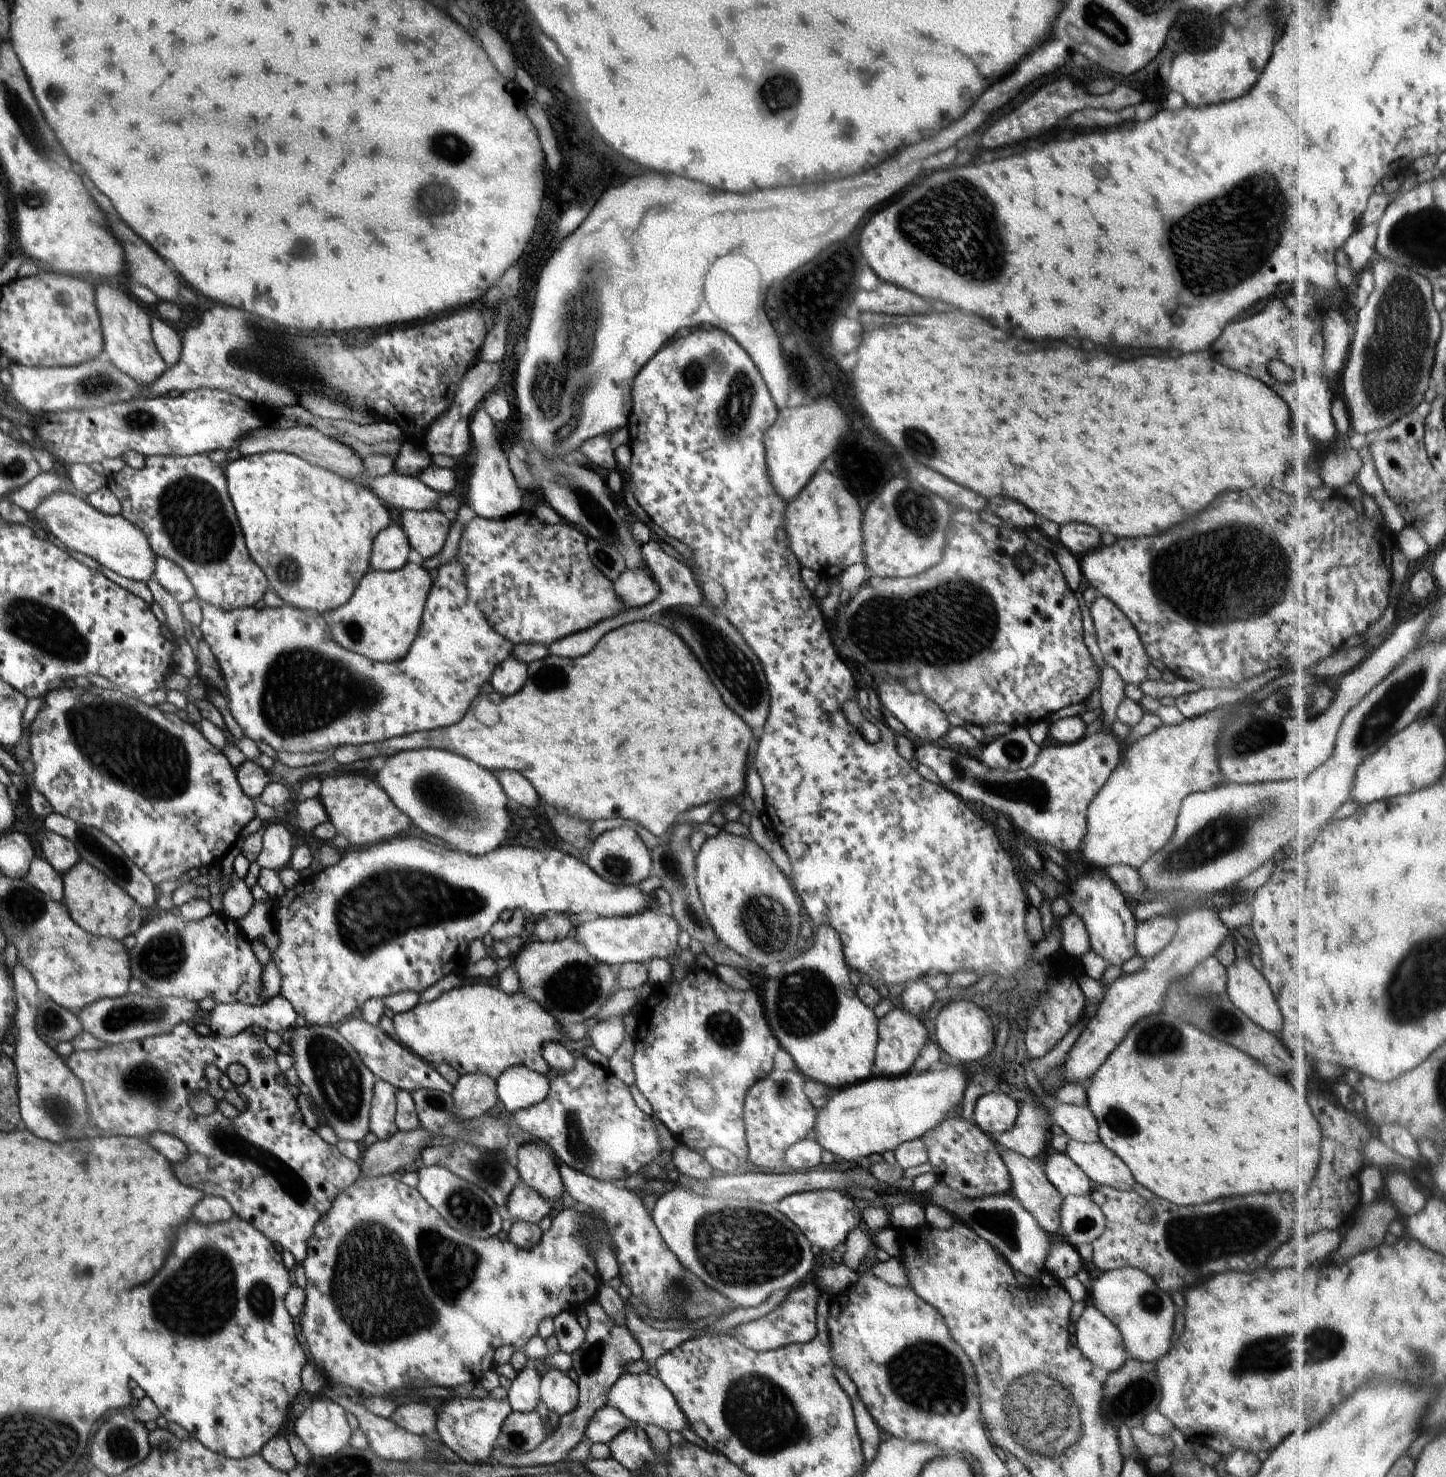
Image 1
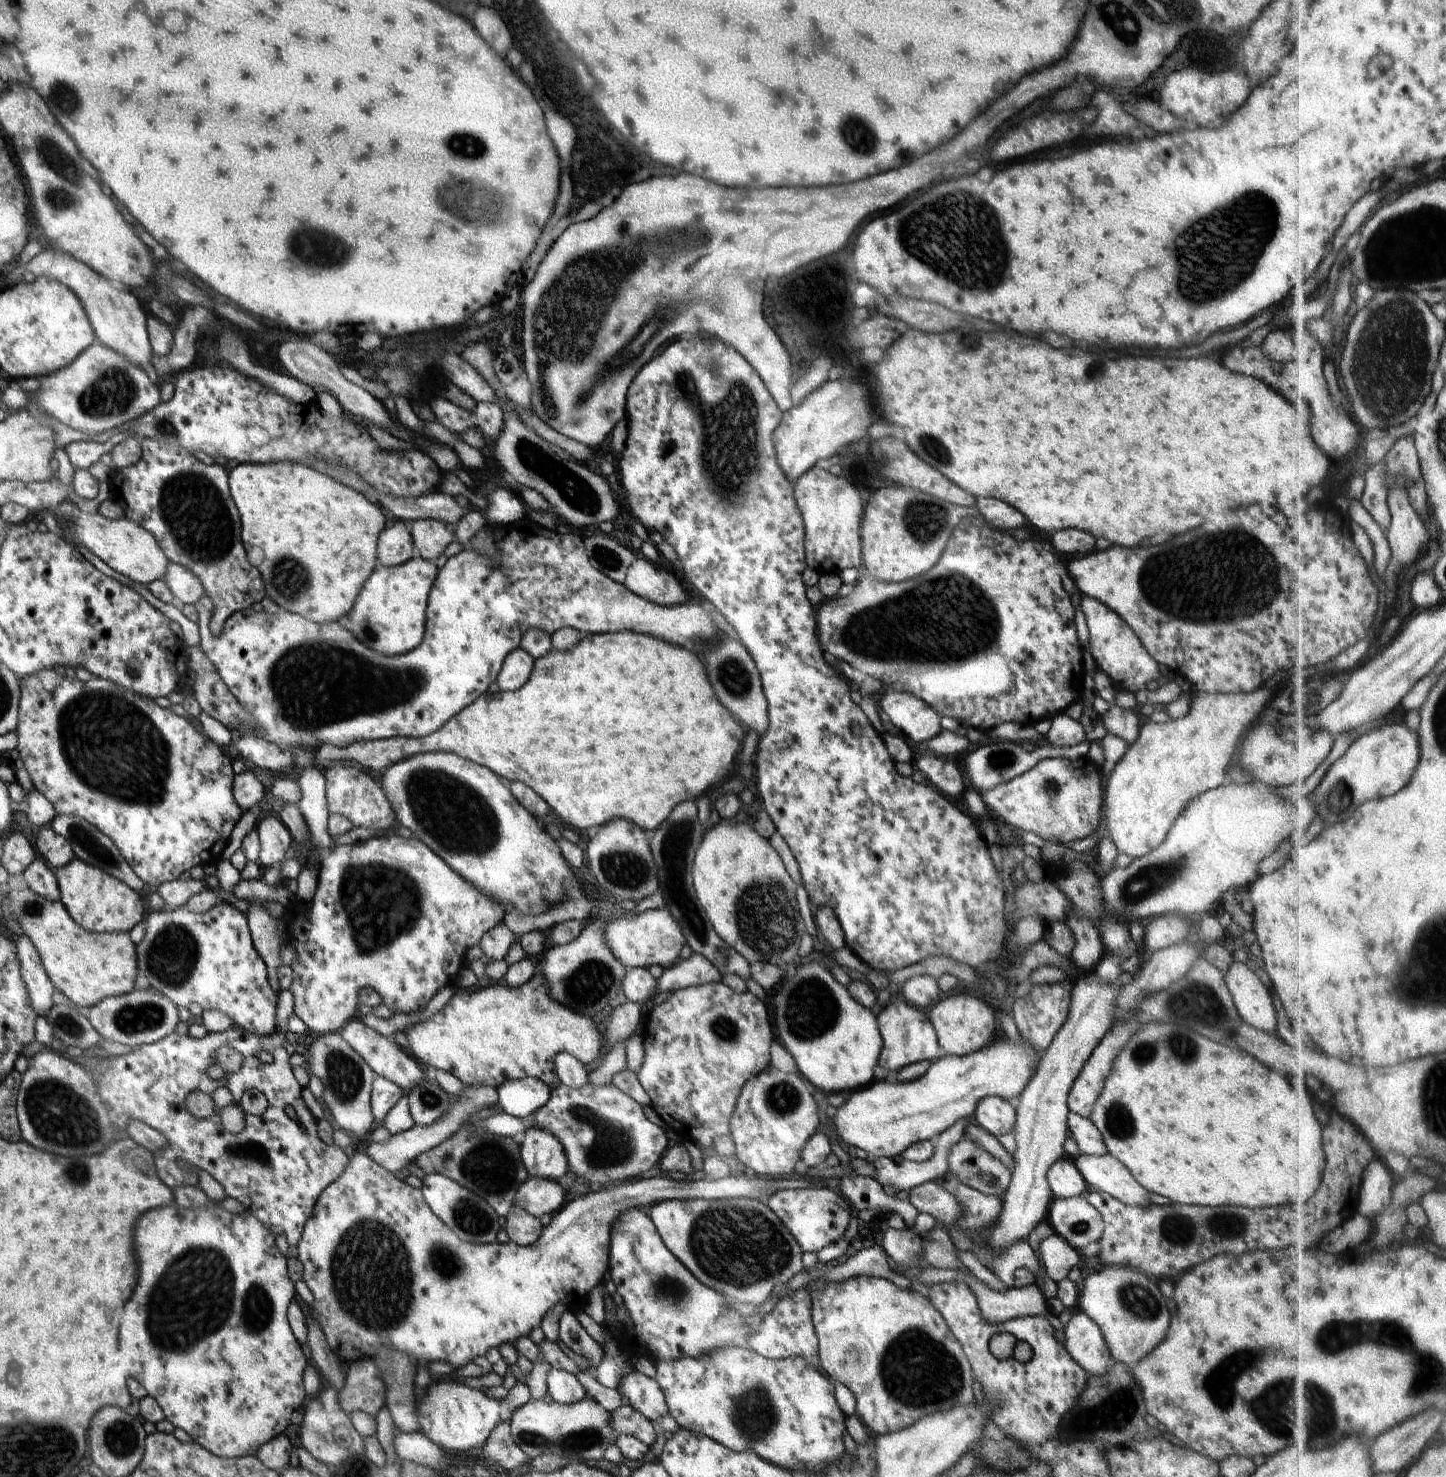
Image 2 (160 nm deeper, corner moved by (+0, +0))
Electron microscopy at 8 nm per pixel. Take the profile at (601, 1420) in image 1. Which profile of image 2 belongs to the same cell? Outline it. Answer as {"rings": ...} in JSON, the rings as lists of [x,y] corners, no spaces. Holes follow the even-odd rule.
{"rings":[[[624,1404],[611,1413],[613,1433],[618,1435],[632,1435],[649,1447],[656,1440],[656,1425],[652,1424],[641,1412],[628,1404]]]}

